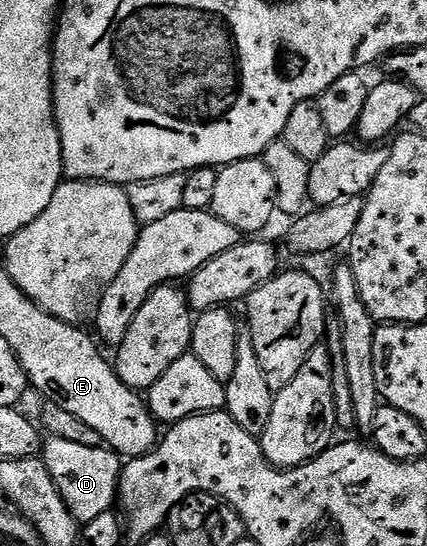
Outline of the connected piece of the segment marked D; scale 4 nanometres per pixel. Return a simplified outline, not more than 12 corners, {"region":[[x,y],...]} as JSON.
{"region":[[49,437],[43,458],[77,524],[118,502],[123,459]]}

